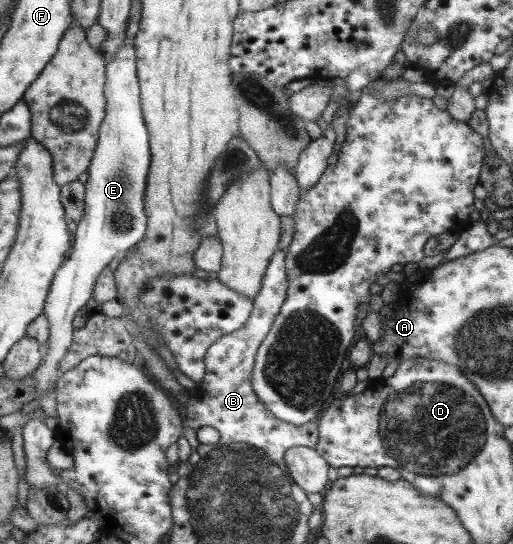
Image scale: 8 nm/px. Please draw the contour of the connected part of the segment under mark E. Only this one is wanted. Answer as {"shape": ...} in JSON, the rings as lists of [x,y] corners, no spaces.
{"shape":[[[124,40],[116,54],[106,60],[104,88],[106,115],[98,131],[98,143],[86,171],[84,183],[84,210],[76,221],[74,249],[70,258],[59,266],[47,293],[42,314],[49,323],[47,345],[43,349],[40,367],[33,371],[37,382],[38,399],[57,381],[59,361],[73,339],[71,322],[77,309],[93,297],[93,283],[99,272],[117,255],[141,241],[146,233],[146,217],[143,213],[143,197],[146,191],[146,175],[150,167],[149,132],[142,118],[141,89],[138,87],[137,63],[131,41]]]}

